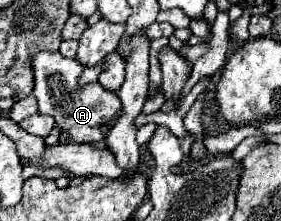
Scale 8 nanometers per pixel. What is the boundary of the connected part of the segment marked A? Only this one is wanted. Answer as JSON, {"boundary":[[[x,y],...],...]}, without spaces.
{"boundary":[[[36,52],[32,56],[32,72],[34,72],[34,96],[38,100],[38,108],[44,114],[56,118],[56,126],[70,134],[74,144],[104,140],[108,132],[108,120],[122,108],[120,98],[116,92],[108,92],[100,88],[98,82],[90,84],[88,88],[78,88],[80,78],[80,64],[76,60],[64,58],[60,52]]]}

